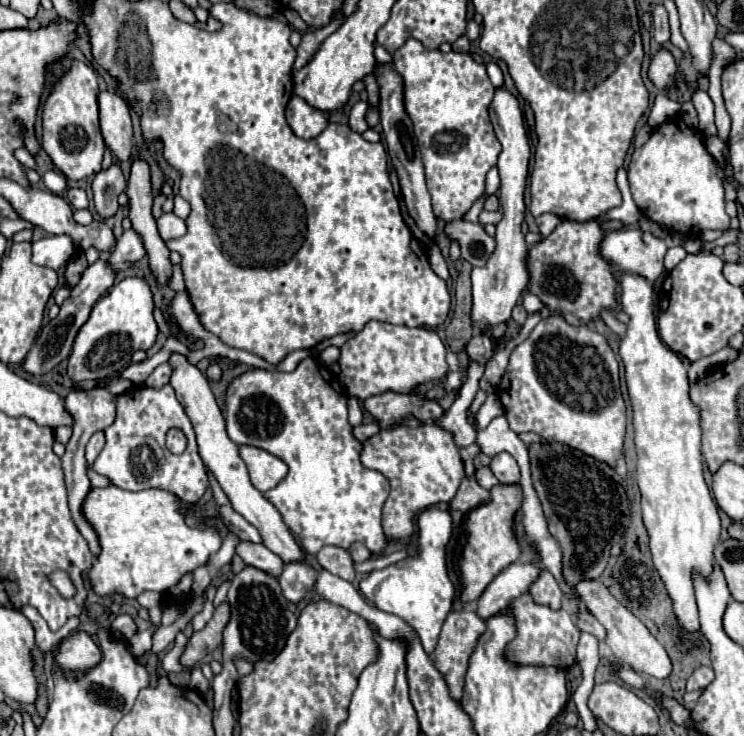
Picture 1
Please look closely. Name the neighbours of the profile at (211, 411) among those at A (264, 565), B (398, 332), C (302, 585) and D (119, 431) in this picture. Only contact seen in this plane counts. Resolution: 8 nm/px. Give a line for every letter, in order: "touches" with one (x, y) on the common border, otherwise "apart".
A: touches (274, 552)
B: apart
C: touches (295, 561)
D: touches (192, 426)

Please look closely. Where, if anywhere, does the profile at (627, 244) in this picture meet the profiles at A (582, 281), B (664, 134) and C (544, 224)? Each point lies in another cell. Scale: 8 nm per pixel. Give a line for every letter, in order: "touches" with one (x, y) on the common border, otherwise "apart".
A: touches (602, 255)
B: touches (680, 234)
C: apart

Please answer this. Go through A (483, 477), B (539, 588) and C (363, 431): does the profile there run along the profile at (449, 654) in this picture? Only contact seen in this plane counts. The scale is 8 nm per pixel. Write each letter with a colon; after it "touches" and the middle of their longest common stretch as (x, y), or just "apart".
A: apart
B: apart
C: apart

